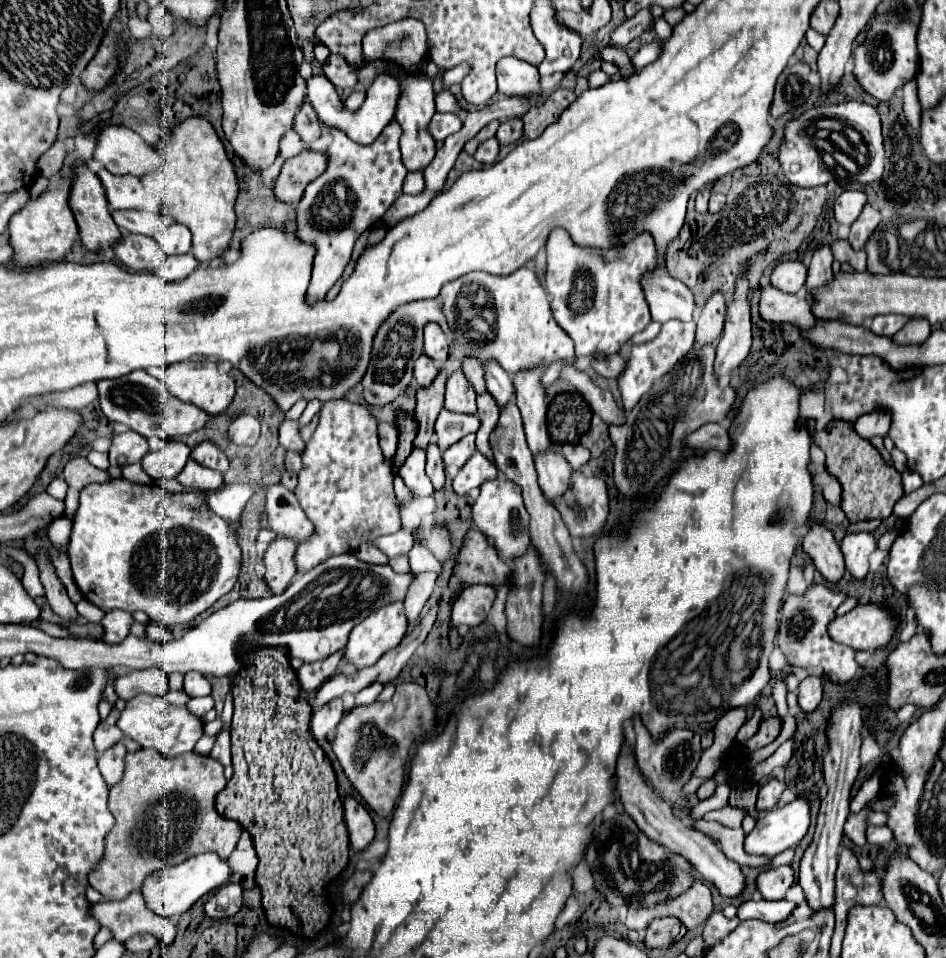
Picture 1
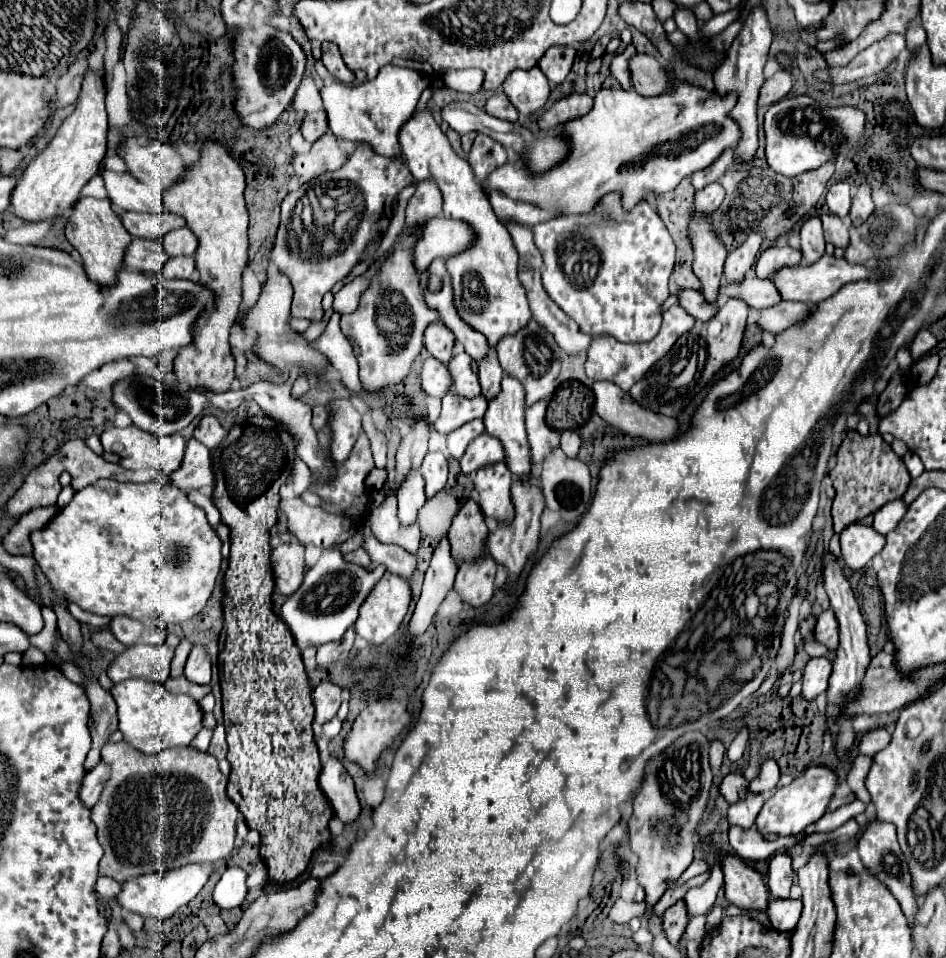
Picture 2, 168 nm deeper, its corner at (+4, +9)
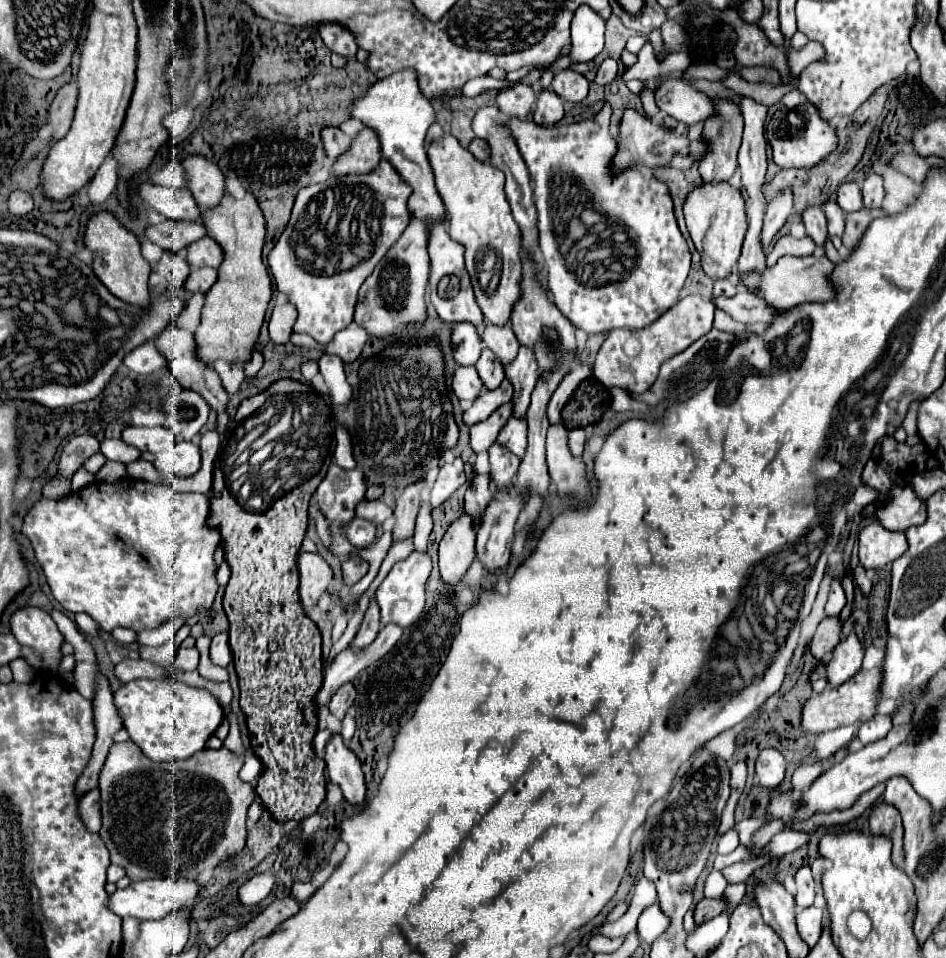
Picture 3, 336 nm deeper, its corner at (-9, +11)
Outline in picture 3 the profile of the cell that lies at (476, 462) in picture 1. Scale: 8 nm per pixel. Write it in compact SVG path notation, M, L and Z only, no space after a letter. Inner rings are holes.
M511 417L505 423L505 427L501 429L497 443L505 445L517 457L523 457L525 449L527 449L527 421L525 421L525 417Z

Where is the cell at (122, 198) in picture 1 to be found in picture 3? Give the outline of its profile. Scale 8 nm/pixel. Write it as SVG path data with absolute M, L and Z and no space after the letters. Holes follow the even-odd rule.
M145 183L139 187L139 195L147 205L173 221L201 221L201 209L189 189Z

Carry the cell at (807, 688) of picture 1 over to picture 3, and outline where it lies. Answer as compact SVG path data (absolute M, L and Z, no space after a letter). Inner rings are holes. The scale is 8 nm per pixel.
M853 629L849 633L849 637L843 639L835 647L831 659L827 661L827 679L829 679L829 685L837 687L837 685L845 683L849 677L853 677L861 669L863 653L865 653L865 649L863 649L861 637Z

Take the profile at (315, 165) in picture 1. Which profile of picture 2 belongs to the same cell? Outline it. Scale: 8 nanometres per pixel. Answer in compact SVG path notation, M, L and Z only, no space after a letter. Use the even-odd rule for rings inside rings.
M322 135L316 143L312 143L308 153L298 153L292 157L292 171L300 183L306 183L324 171L334 171L346 157L348 153L338 147L334 135Z

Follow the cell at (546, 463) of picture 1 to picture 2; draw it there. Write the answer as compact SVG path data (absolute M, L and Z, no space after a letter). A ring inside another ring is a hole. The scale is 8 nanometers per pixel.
M544 399L544 401L534 403L532 407L526 409L526 433L528 433L534 471L540 471L542 469L542 461L554 449L560 447L560 433L548 429L548 425L544 423L546 405L548 405L548 401Z

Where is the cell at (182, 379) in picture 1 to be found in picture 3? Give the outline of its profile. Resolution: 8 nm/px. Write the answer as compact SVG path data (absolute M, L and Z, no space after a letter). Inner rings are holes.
M227 193L225 201L221 201L217 209L209 209L209 213L203 211L203 221L209 237L189 245L187 261L191 267L221 269L215 287L205 295L201 325L195 331L197 353L201 353L201 359L209 361L209 365L215 359L225 359L227 363L247 361L257 343L267 305L271 301L271 279L261 259L261 249L265 243L265 219L251 193L247 193L241 201Z

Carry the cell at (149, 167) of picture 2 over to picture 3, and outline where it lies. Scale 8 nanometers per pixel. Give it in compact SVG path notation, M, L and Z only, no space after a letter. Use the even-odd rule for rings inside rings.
M187 157L183 167L189 175L189 191L201 209L213 209L225 195L225 175L205 157Z

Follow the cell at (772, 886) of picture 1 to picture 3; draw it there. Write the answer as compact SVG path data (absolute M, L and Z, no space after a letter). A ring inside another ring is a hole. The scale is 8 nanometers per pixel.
M805 865L797 871L795 883L797 883L797 895L795 895L797 907L803 907L803 909L811 907L813 897L815 897L815 881L813 881L813 873L811 873L809 865Z

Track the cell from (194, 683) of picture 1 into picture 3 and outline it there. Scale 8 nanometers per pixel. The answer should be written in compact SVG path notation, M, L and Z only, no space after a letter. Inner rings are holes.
M217 633L211 641L211 661L215 665L227 667L231 663L231 647L229 647L229 635L227 633Z

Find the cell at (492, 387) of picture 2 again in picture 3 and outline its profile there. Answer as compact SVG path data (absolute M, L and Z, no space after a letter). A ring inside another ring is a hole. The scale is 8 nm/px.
M487 323L481 339L489 349L493 349L493 353L501 359L503 365L509 365L509 361L513 361L513 357L517 355L519 341L509 323L507 325Z

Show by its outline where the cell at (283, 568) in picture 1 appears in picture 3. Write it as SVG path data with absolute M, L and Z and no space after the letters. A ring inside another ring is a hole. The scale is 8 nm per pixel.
M299 553L299 575L301 575L301 585L299 585L299 595L303 607L313 607L317 605L319 597L329 591L333 571L325 563L325 559L317 553Z

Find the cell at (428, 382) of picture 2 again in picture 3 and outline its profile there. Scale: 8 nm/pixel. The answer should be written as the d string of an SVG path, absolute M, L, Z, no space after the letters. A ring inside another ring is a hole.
M457 367L453 375L453 391L459 399L475 401L483 391L483 381L473 367Z

